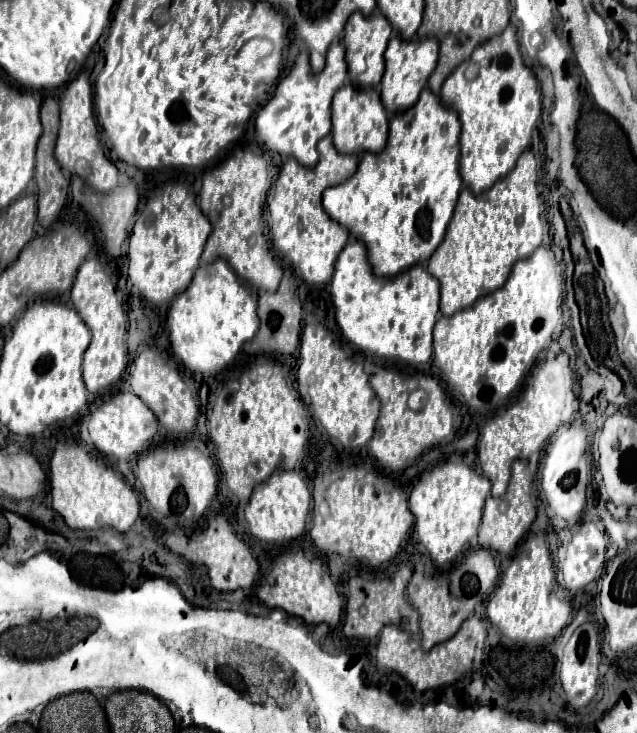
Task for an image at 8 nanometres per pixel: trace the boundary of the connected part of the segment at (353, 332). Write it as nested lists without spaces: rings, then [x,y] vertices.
[[[350,240],[340,252],[332,276],[332,300],[336,308],[336,322],[342,336],[356,344],[360,350],[374,354],[376,358],[400,358],[408,364],[424,364],[432,356],[432,328],[438,318],[440,282],[422,266],[416,264],[396,276],[376,276],[368,262],[368,250],[364,242]]]

